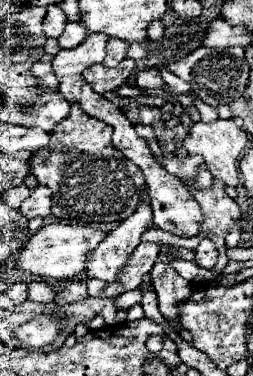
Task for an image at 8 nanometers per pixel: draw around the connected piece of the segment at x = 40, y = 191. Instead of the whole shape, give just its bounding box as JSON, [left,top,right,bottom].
[20,184,50,220]

